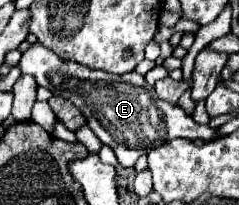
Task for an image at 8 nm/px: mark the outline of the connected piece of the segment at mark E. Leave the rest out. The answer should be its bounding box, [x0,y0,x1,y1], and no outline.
[18,43,220,167]

